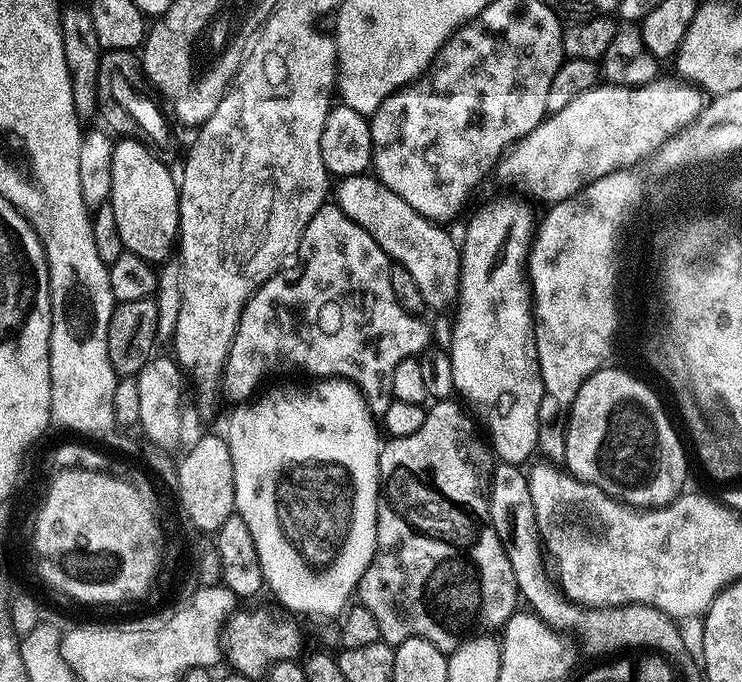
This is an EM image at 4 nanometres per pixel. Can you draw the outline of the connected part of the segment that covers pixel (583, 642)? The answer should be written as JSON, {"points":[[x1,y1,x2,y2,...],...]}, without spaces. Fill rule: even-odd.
{"points":[[503,462,497,463,495,467,493,467,490,489,488,492,488,513,490,514,490,518,492,519,494,530,498,534,498,538,504,544,504,549,506,550,506,558,510,558,510,566,514,570,516,587,518,589,519,595,522,597,523,603,525,600,525,602,528,603,525,605,527,605,527,607,531,609,531,611,535,612,541,620,545,620,545,622,547,622,549,626,555,628,557,632,561,634,567,634,569,637,576,636,577,641,575,640,575,643,578,645,578,648,578,643,580,643,580,648,585,652,586,655,602,656,598,658,608,658,613,654,616,654,611,654,611,652,616,652,619,650,619,648,644,648,642,650,655,650,657,653,661,653,668,658,675,658,674,656,680,656,683,654,684,636,679,632,678,629,676,629,676,627,678,627,677,621,673,619,673,617,667,616,665,612,659,612,657,608,651,608,650,606,646,606,645,604,619,604,618,606,614,606,613,608,588,608,585,604,576,604,575,601,568,599,568,597,562,591,559,583,557,583,557,581,554,579,553,573,550,571,550,568,550,573,548,573,548,568,546,565,544,565,544,560,546,561,546,549,541,541,540,531,538,530,538,526,536,525,536,519,534,518,534,502,530,498,530,486,528,485,528,477,523,467,514,464,506,464]]}

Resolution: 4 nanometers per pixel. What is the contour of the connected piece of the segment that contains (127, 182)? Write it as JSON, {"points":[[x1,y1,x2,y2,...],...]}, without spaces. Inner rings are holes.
{"points":[[117,139,114,143,114,158,110,166,110,203,125,249,156,266,173,255,178,240,180,189,174,172,172,176,171,170,155,156,157,153,148,152,149,145,136,140]]}

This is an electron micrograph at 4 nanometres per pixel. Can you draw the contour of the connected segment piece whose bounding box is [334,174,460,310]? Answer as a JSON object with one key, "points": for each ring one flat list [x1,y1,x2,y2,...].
{"points":[[375,175,346,176,337,184,340,185,337,188,335,185,334,203,340,207,342,214,358,222,358,226,362,226,362,230,366,230,370,238,378,242,378,246,388,255,389,260,410,270,410,275,413,276,414,282,418,282,418,290,422,290,422,298,429,309,451,309,457,303,460,294,460,250,457,241,452,241,451,234,444,229,447,227,437,226,422,214,418,214,414,206,402,202,402,198,398,198,398,194,394,194,394,190,377,180]]}

